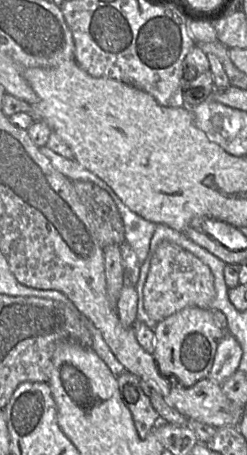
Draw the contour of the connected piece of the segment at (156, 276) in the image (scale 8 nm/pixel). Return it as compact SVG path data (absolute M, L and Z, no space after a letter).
M170 243L159 244L150 256L149 271L143 288L143 308L151 327L186 307L197 306L211 309L215 324L225 329L225 315L217 309L212 309L214 296L213 275L208 266L179 246Z

